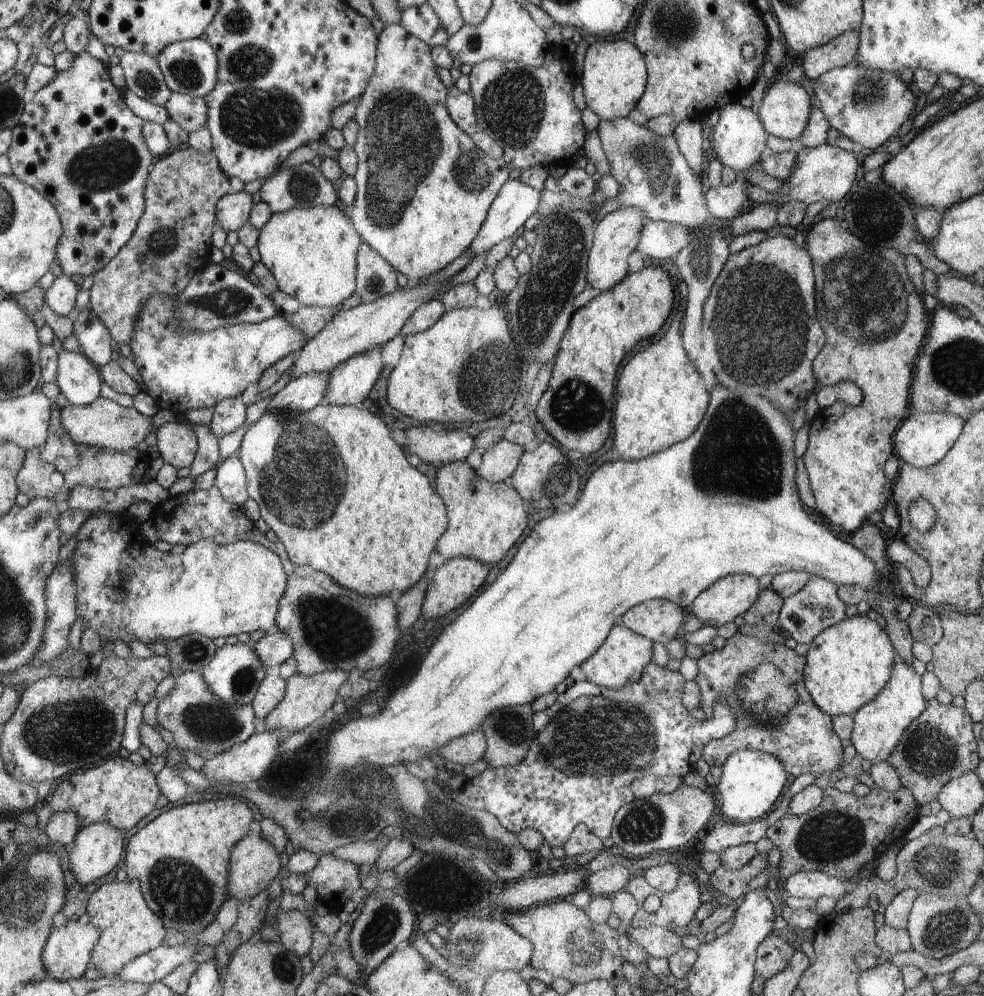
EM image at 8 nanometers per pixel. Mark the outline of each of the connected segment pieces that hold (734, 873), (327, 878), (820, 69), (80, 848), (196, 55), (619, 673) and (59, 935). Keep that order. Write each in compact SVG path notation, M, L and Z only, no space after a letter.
M757 854L744 868L726 870L722 865L709 877L709 882L720 894L731 900L742 900L750 890L749 883L767 868L767 854Z
M332 853L321 854L316 868L305 872L304 876L318 892L319 902L331 910L340 911L343 904L351 901L353 894L362 888L359 867Z
M859 29L844 32L834 40L804 53L802 68L811 80L816 80L833 68L843 67L855 61L859 47Z
M108 822L92 823L81 828L68 851L68 864L78 884L90 884L98 878L110 875L124 856L124 831L114 828Z
M204 36L169 44L155 59L173 93L182 93L194 98L205 97L218 84L218 56Z
M616 625L607 636L603 646L581 665L588 681L610 689L622 688L628 682L636 682L652 662L652 641L648 637L632 632L631 629Z
M71 920L65 926L54 927L46 947L43 963L50 979L79 979L86 972L90 952L98 944L100 930L90 923Z

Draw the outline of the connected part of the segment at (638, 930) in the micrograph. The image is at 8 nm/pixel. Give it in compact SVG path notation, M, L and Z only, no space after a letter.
M658 925L630 928L628 937L635 944L642 946L648 955L657 959L674 956L683 947L682 938L675 930Z

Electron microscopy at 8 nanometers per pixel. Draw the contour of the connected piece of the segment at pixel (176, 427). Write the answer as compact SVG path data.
M186 422L164 423L156 431L158 452L164 463L175 465L183 473L194 462L197 438L190 424Z

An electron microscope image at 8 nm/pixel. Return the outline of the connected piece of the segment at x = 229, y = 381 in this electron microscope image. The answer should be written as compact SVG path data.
M168 294L150 296L140 312L129 344L132 360L144 381L144 392L155 400L158 411L169 409L174 415L184 417L189 411L198 408L212 410L220 400L242 394L249 384L260 380L260 375L269 366L276 364L290 352L298 352L307 342L306 334L290 326L282 316L273 316L262 323L232 324L208 332L182 332L176 320L174 300L176 296Z

